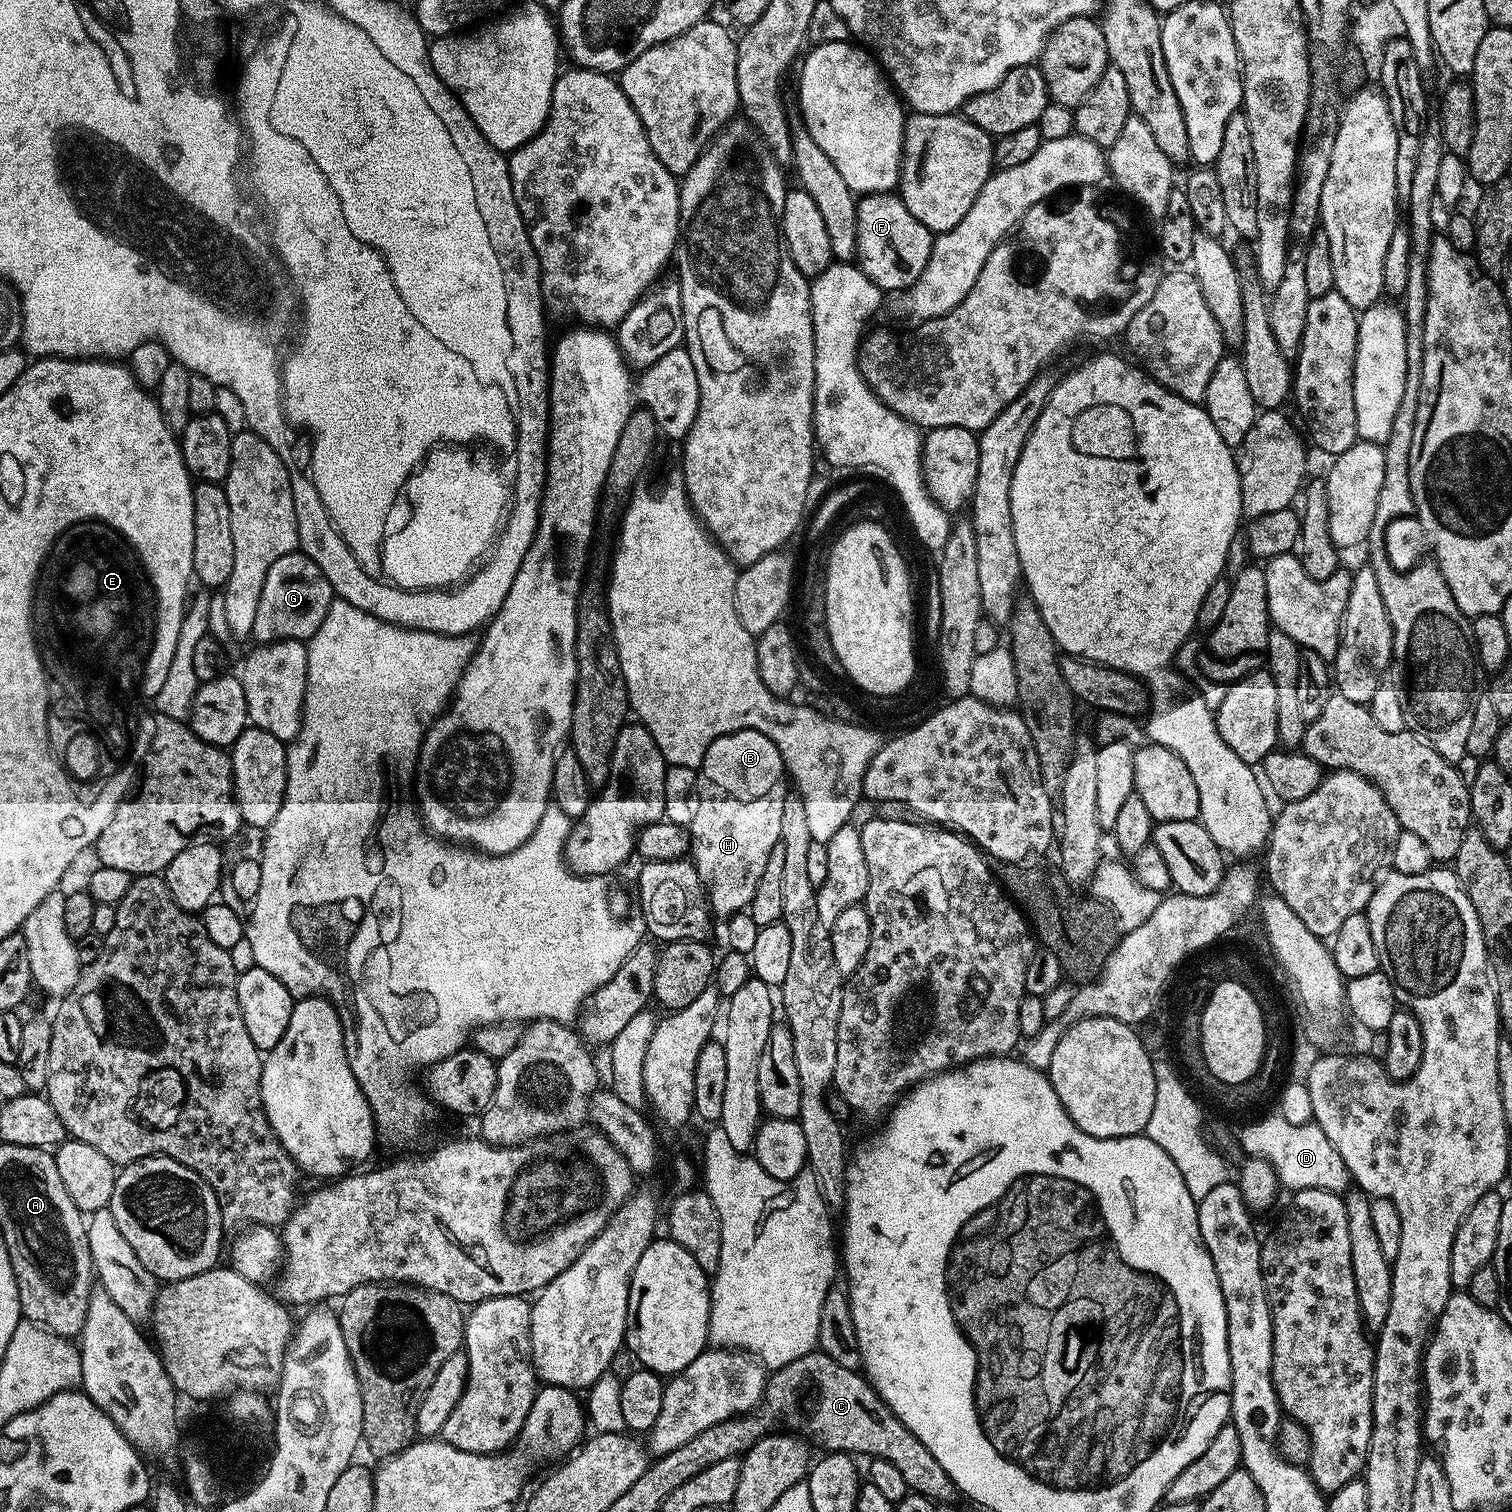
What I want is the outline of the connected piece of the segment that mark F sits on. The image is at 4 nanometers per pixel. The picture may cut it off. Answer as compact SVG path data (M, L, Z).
M869 192L861 195L856 201L858 214L858 234L856 250L858 266L875 284L883 288L885 293L899 294L909 288L926 264L930 262L934 233L900 201L899 195L892 192Z

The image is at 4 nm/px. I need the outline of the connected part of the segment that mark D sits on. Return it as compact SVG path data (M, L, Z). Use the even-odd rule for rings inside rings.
M1272 1114L1257 1124L1248 1124L1238 1132L1238 1144L1248 1151L1247 1155L1268 1161L1285 1189L1317 1188L1331 1192L1347 1193L1350 1177L1342 1162L1342 1154L1334 1150L1330 1138L1316 1123L1294 1126L1279 1114Z

